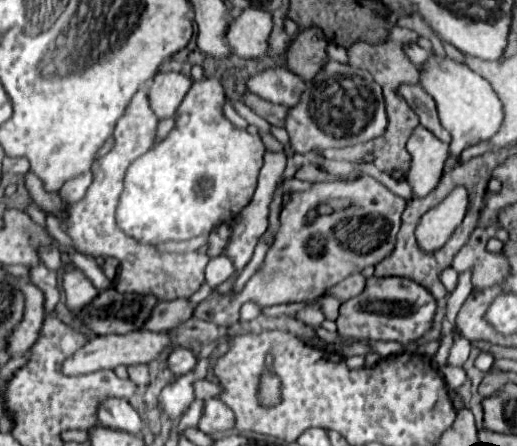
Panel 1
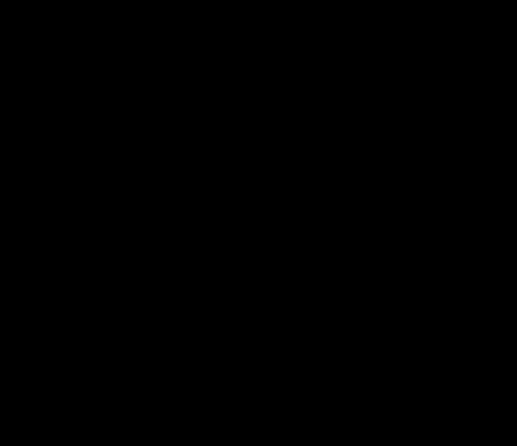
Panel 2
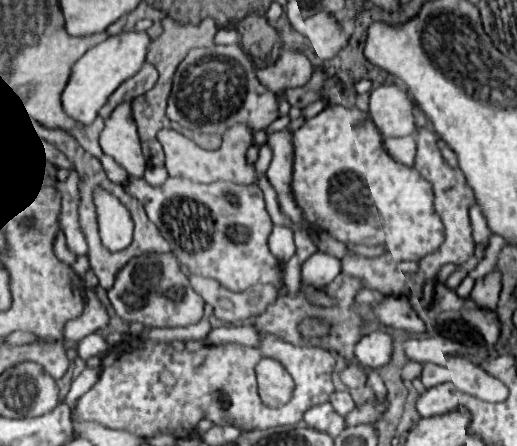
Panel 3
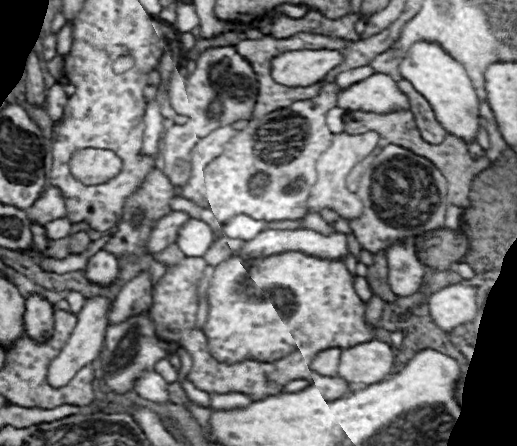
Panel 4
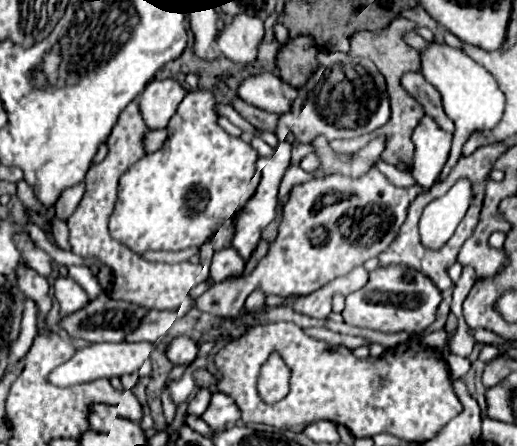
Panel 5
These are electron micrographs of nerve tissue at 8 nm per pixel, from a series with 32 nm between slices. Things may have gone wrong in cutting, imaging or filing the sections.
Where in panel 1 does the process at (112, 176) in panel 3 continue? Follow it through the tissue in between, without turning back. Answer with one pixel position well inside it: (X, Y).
(467, 107)

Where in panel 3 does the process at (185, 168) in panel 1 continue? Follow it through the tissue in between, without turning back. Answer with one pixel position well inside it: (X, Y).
(348, 180)

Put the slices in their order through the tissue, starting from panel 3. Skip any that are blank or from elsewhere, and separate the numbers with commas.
3, 4, 5, 1

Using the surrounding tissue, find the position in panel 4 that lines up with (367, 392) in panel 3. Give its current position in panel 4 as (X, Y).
(63, 254)

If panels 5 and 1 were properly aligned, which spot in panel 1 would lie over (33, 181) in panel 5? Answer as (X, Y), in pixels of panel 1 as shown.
(38, 172)

